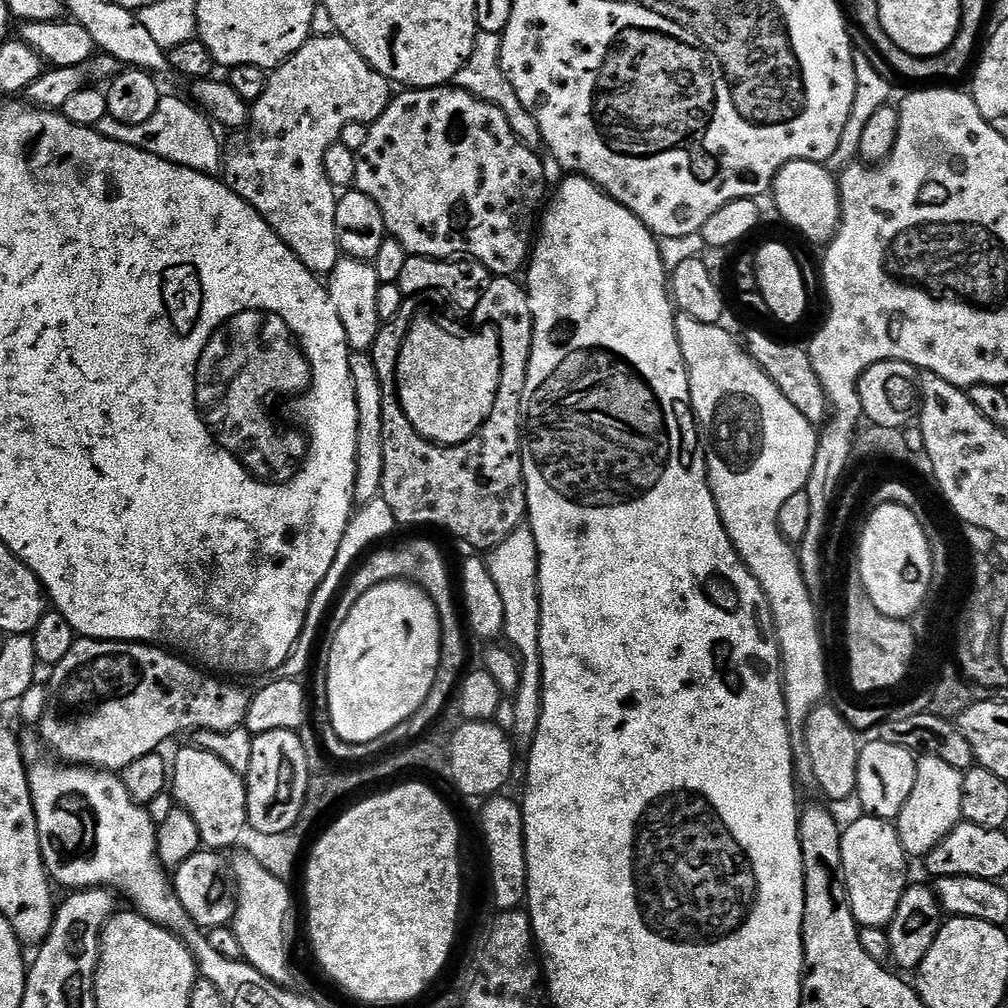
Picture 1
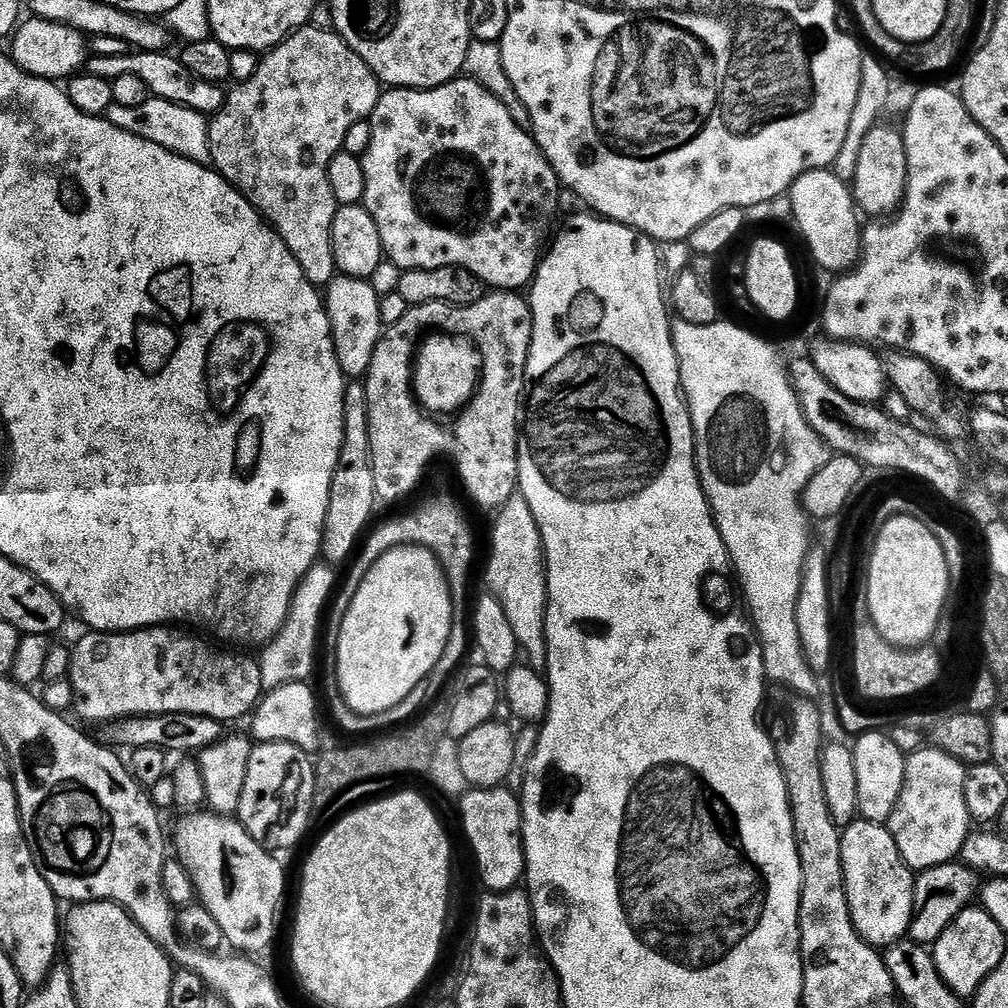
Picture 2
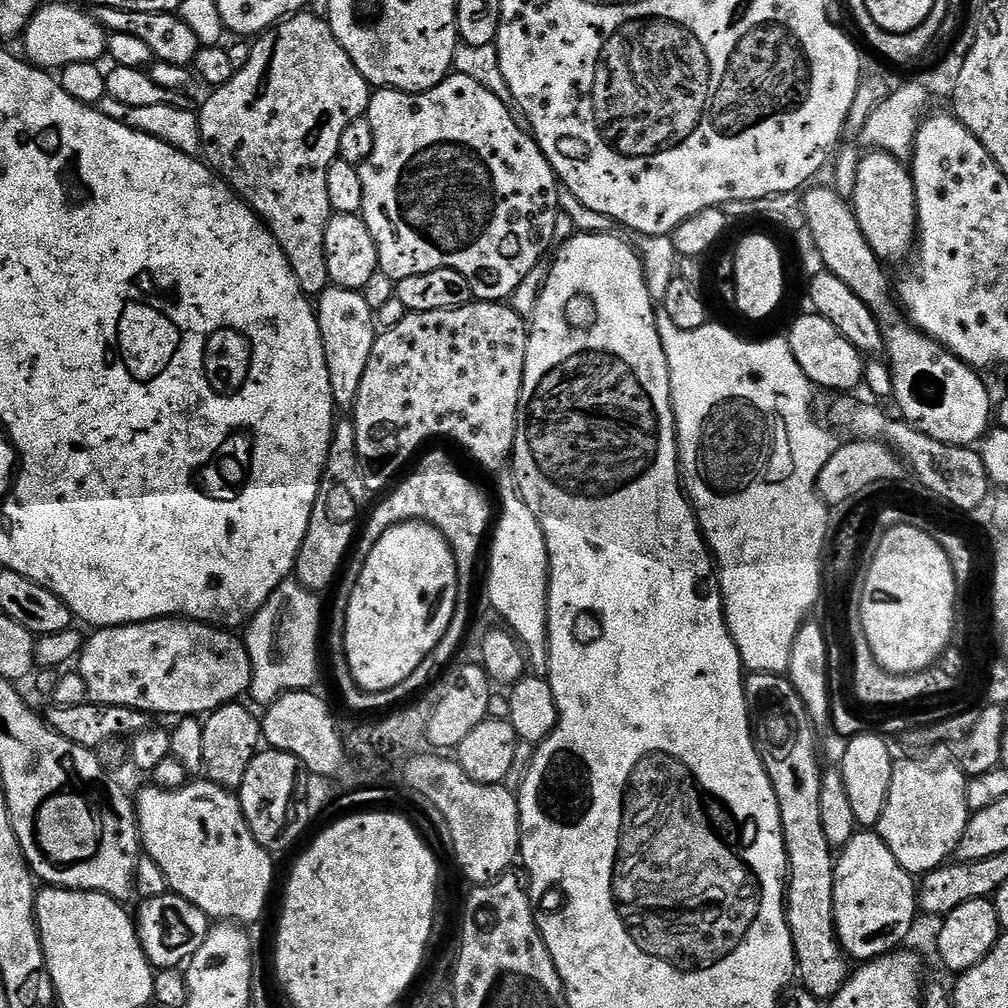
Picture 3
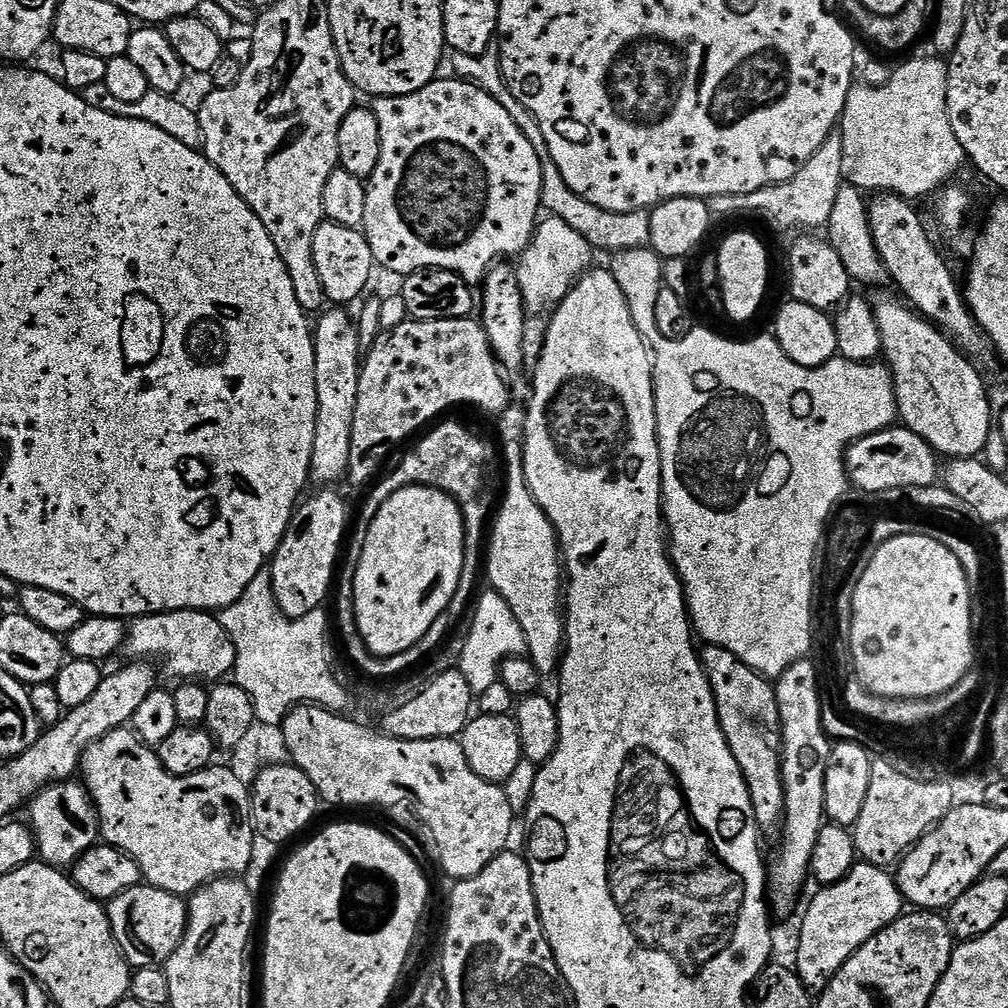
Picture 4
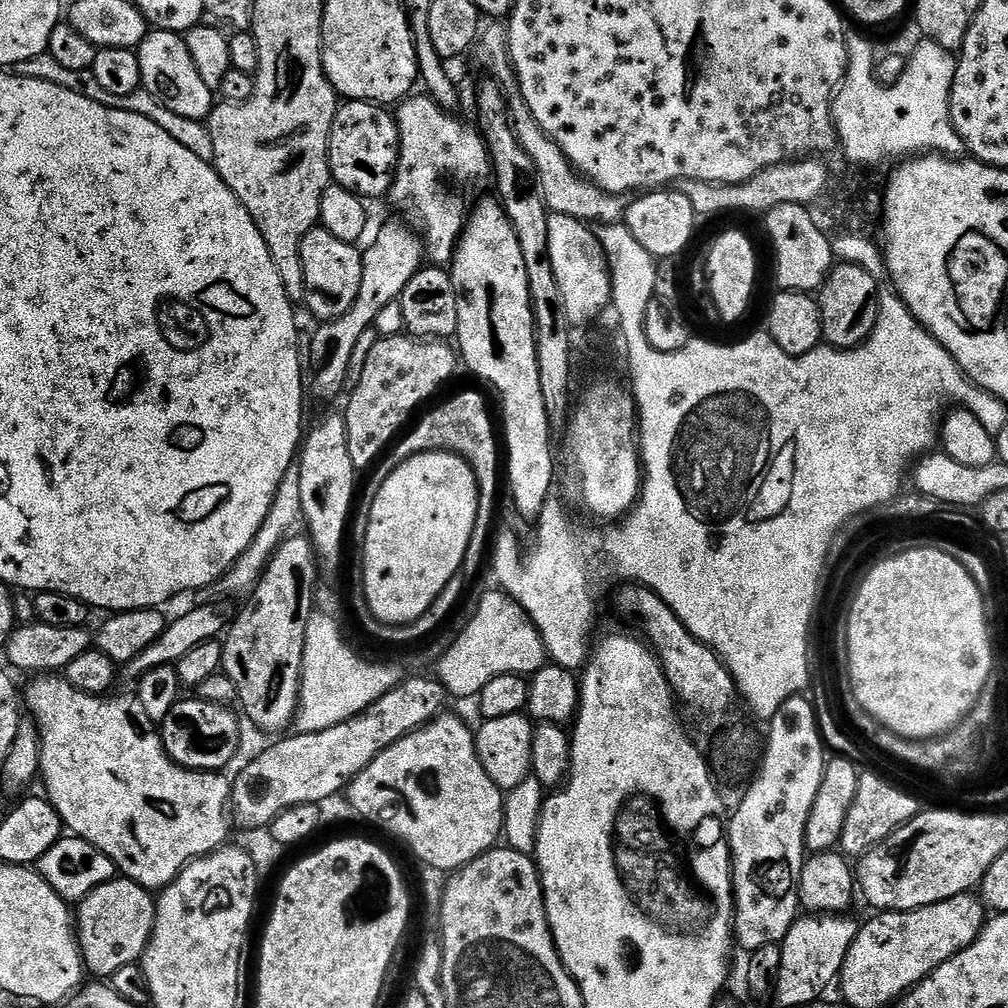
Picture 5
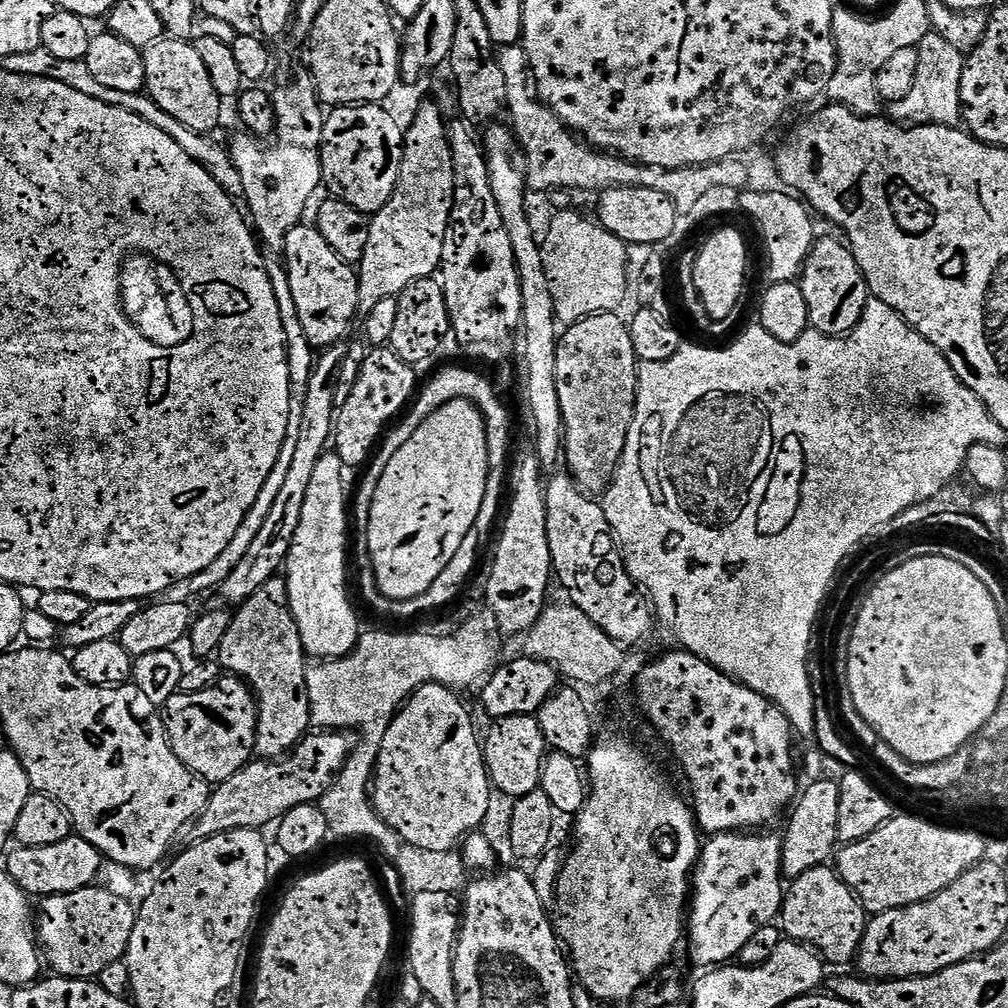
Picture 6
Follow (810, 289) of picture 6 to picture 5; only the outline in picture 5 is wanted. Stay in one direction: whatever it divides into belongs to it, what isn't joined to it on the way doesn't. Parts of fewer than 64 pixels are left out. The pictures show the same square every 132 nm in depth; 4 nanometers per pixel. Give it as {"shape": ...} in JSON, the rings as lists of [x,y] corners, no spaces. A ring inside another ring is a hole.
{"shape":[[[837,263],[832,271],[824,278],[824,284],[818,289],[818,303],[820,306],[820,327],[825,341],[833,348],[855,348],[863,344],[876,325],[876,315],[880,309],[878,291],[876,292],[877,277],[872,276],[862,266]]]}

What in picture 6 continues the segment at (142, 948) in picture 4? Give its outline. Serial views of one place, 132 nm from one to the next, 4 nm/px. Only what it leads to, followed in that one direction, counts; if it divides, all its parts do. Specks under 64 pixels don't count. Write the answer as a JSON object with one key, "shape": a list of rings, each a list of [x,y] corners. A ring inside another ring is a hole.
{"shape":[[[89,886],[61,896],[43,897],[39,904],[34,935],[47,967],[49,964],[55,975],[67,976],[70,980],[92,980],[98,978],[110,962],[125,959],[138,915],[133,901],[118,898],[118,894],[110,894],[99,886]]]}

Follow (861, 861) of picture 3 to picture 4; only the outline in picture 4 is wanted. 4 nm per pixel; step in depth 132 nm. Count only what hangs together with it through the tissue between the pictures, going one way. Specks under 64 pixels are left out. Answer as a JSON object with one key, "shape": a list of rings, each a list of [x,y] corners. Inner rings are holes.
{"shape":[[[857,862],[844,880],[821,887],[819,891],[809,902],[808,913],[800,924],[800,941],[796,944],[794,961],[800,981],[813,994],[823,993],[846,961],[863,944],[870,942],[874,934],[897,920],[906,908],[893,873],[863,862]]]}

